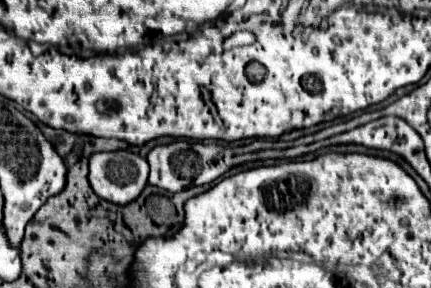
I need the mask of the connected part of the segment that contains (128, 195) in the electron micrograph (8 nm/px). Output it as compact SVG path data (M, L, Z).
M96 152L90 156L88 182L92 190L114 204L128 204L134 200L148 180L146 158L128 152Z

